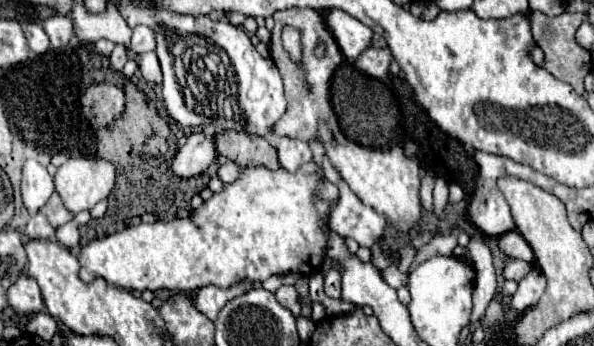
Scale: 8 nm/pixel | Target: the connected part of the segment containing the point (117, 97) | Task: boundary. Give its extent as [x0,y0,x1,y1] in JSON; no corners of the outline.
[80,85,124,127]

